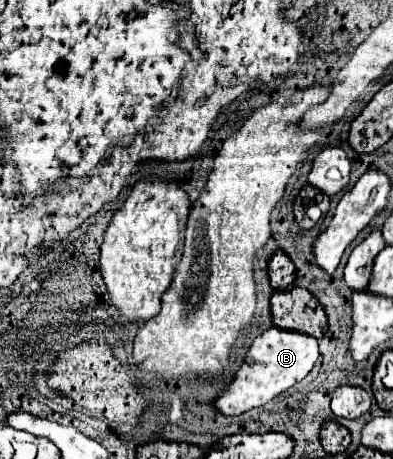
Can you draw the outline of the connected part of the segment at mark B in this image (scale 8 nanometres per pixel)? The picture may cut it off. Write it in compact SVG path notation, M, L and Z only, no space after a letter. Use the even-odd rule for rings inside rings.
M272 327L252 341L232 383L212 399L212 405L216 411L220 411L226 417L240 415L254 407L262 407L264 403L274 399L278 393L290 389L294 383L302 381L314 367L316 359L318 359L316 337Z

